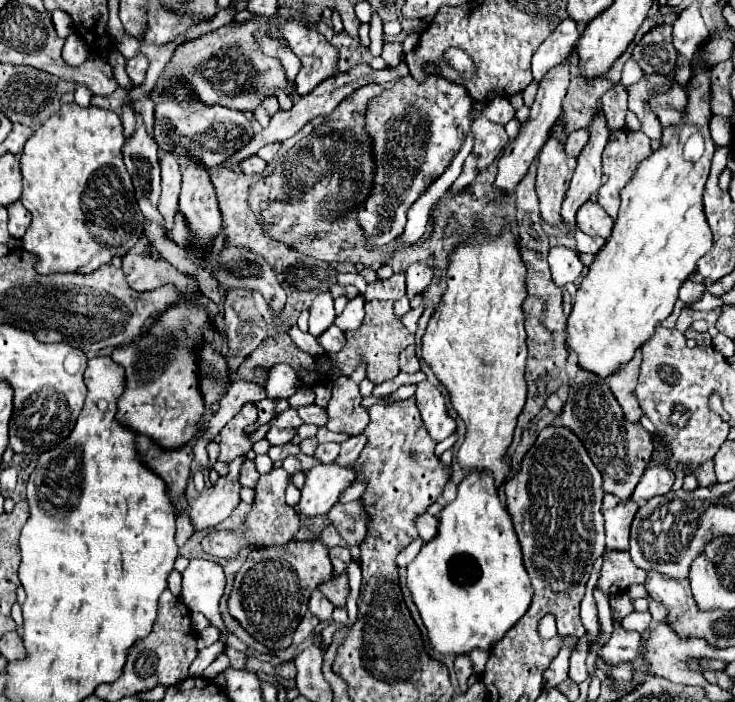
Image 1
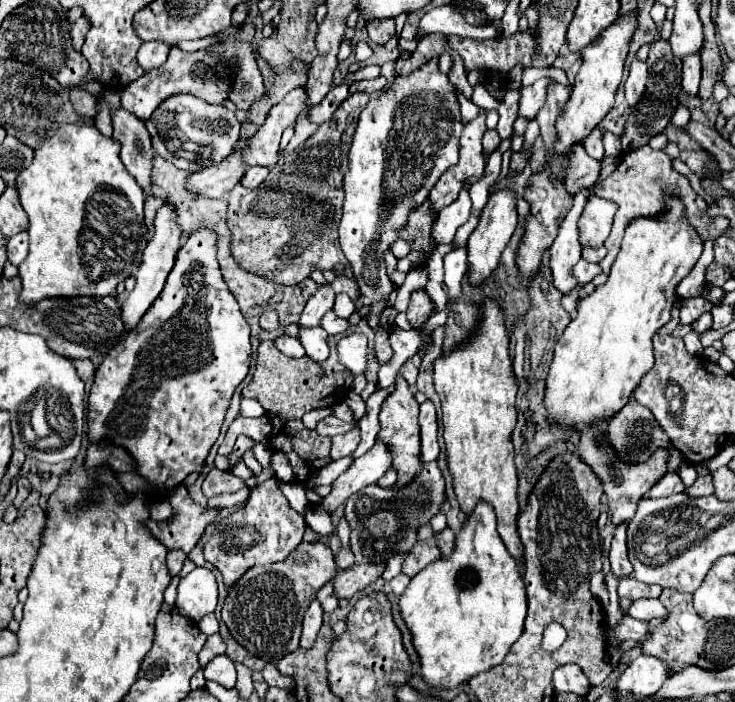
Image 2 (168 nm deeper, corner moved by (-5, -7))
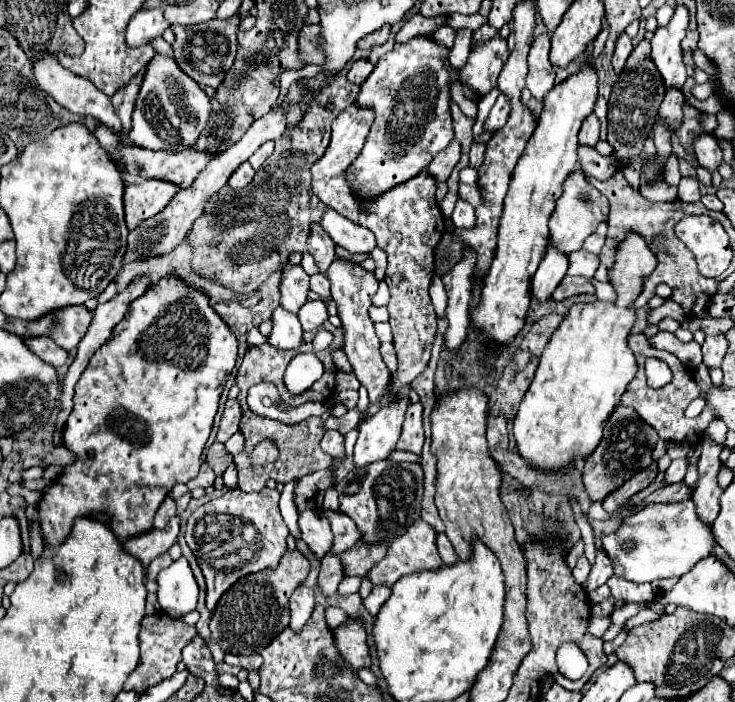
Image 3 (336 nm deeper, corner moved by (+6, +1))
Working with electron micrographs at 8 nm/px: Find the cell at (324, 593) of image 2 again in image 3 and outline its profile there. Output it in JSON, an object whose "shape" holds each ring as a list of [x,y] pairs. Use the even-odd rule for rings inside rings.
{"shape":[[[328,554],[328,558],[324,558],[324,562],[322,562],[320,576],[318,576],[320,590],[328,596],[336,594],[336,588],[342,582],[342,578],[344,578],[344,566],[340,564],[340,556]]]}

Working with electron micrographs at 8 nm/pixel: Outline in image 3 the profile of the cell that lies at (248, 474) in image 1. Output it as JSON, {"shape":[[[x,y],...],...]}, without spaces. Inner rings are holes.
{"shape":[[[204,462],[204,466],[200,468],[200,474],[198,474],[192,482],[188,482],[187,487],[189,490],[194,490],[195,488],[208,488],[208,486],[212,486],[214,478],[216,478],[216,474],[214,474],[212,468]]]}

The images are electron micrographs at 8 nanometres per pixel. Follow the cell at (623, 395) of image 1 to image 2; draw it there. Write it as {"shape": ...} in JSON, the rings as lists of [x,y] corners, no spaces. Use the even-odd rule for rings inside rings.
{"shape":[[[633,396],[615,416],[611,416],[611,420],[609,420],[609,440],[611,440],[613,448],[617,448],[619,456],[625,462],[643,462],[657,448],[667,448],[667,442],[669,442],[667,434],[657,424],[657,420],[651,414],[651,410],[641,406]]]}

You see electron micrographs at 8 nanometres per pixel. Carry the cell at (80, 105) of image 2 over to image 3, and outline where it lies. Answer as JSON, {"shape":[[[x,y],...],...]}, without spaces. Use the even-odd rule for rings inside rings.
{"shape":[[[42,56],[42,58],[36,58],[32,60],[32,66],[34,66],[34,76],[36,76],[36,82],[38,86],[50,94],[60,106],[64,106],[66,110],[74,112],[74,114],[92,114],[96,120],[102,120],[106,126],[110,126],[112,130],[120,130],[120,120],[116,118],[114,110],[112,110],[112,102],[110,98],[100,92],[96,86],[92,86],[90,80],[78,76],[78,74],[72,74],[70,70],[62,68],[56,60],[56,56]]]}

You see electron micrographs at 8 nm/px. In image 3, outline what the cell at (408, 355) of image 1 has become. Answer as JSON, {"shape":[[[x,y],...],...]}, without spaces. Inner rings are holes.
{"shape":[[[382,344],[382,346],[380,346],[380,354],[382,354],[382,360],[384,360],[384,364],[388,366],[388,370],[394,374],[394,372],[396,372],[396,366],[398,366],[394,346],[392,346],[392,344]]]}

